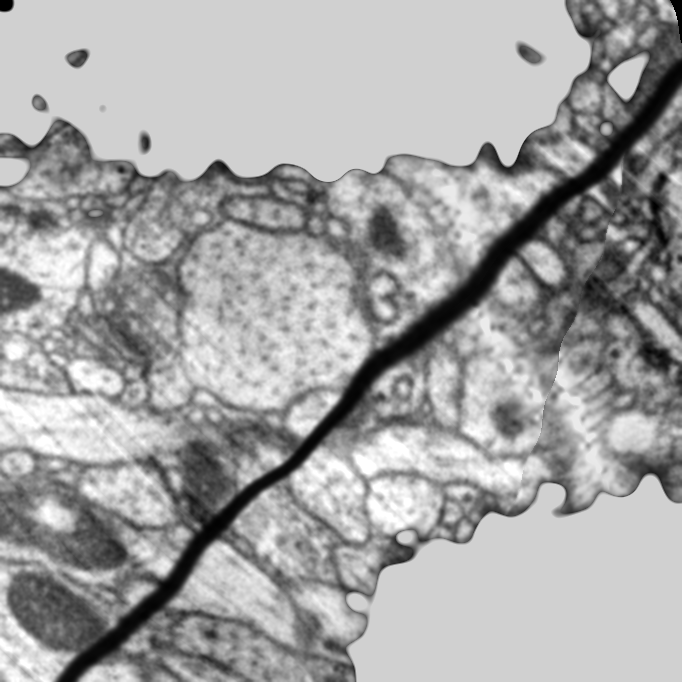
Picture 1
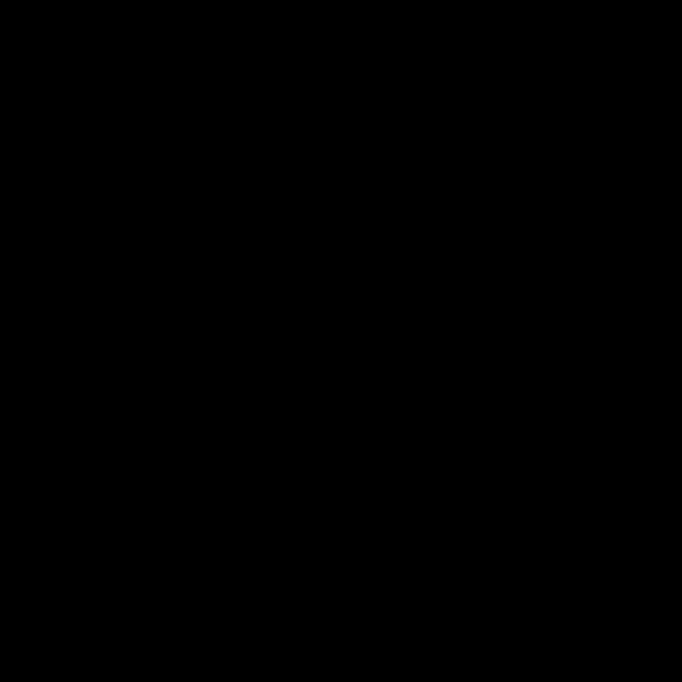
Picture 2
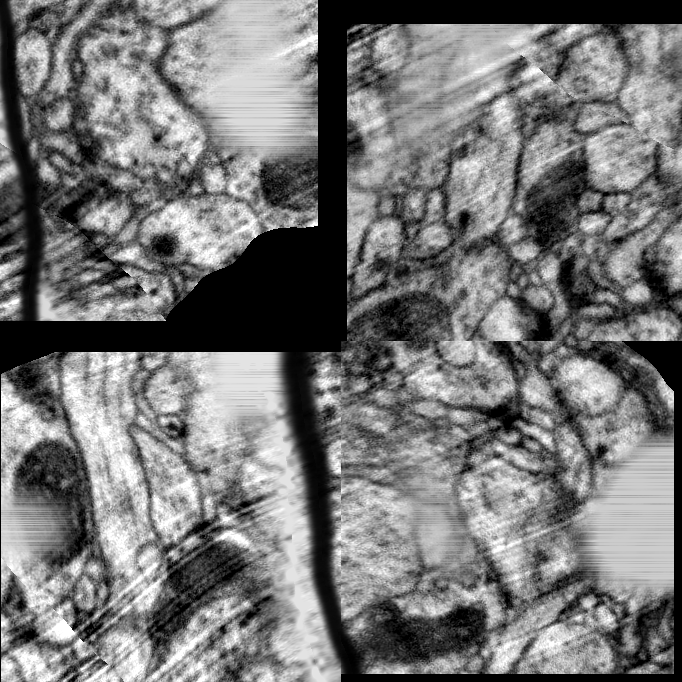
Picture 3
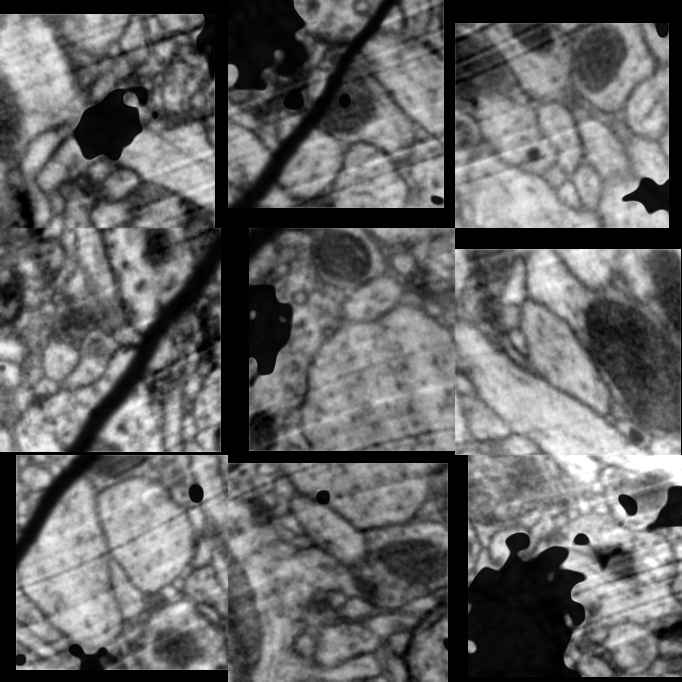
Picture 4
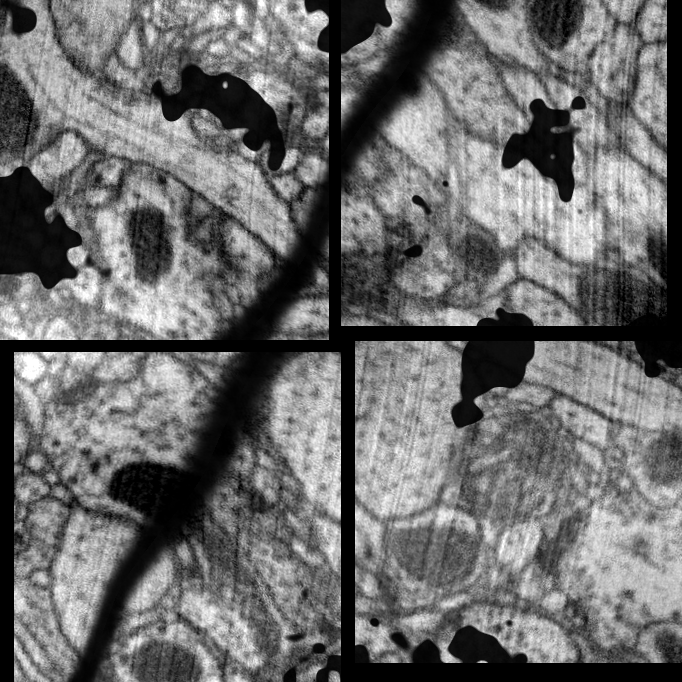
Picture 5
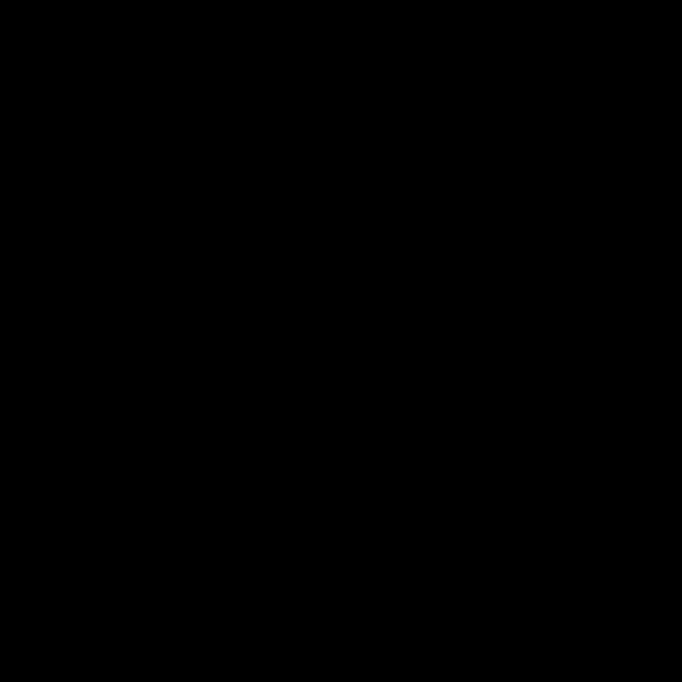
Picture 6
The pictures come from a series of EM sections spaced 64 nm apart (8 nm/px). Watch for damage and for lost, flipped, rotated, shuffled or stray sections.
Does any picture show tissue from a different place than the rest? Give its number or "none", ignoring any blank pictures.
none

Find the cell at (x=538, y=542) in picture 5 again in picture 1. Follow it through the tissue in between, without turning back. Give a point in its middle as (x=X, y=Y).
(x=103, y=263)

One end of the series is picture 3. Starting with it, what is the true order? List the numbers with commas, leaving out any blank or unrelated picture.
3, 1, 4, 5

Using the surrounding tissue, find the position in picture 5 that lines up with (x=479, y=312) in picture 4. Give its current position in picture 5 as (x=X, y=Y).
(x=469, y=300)

